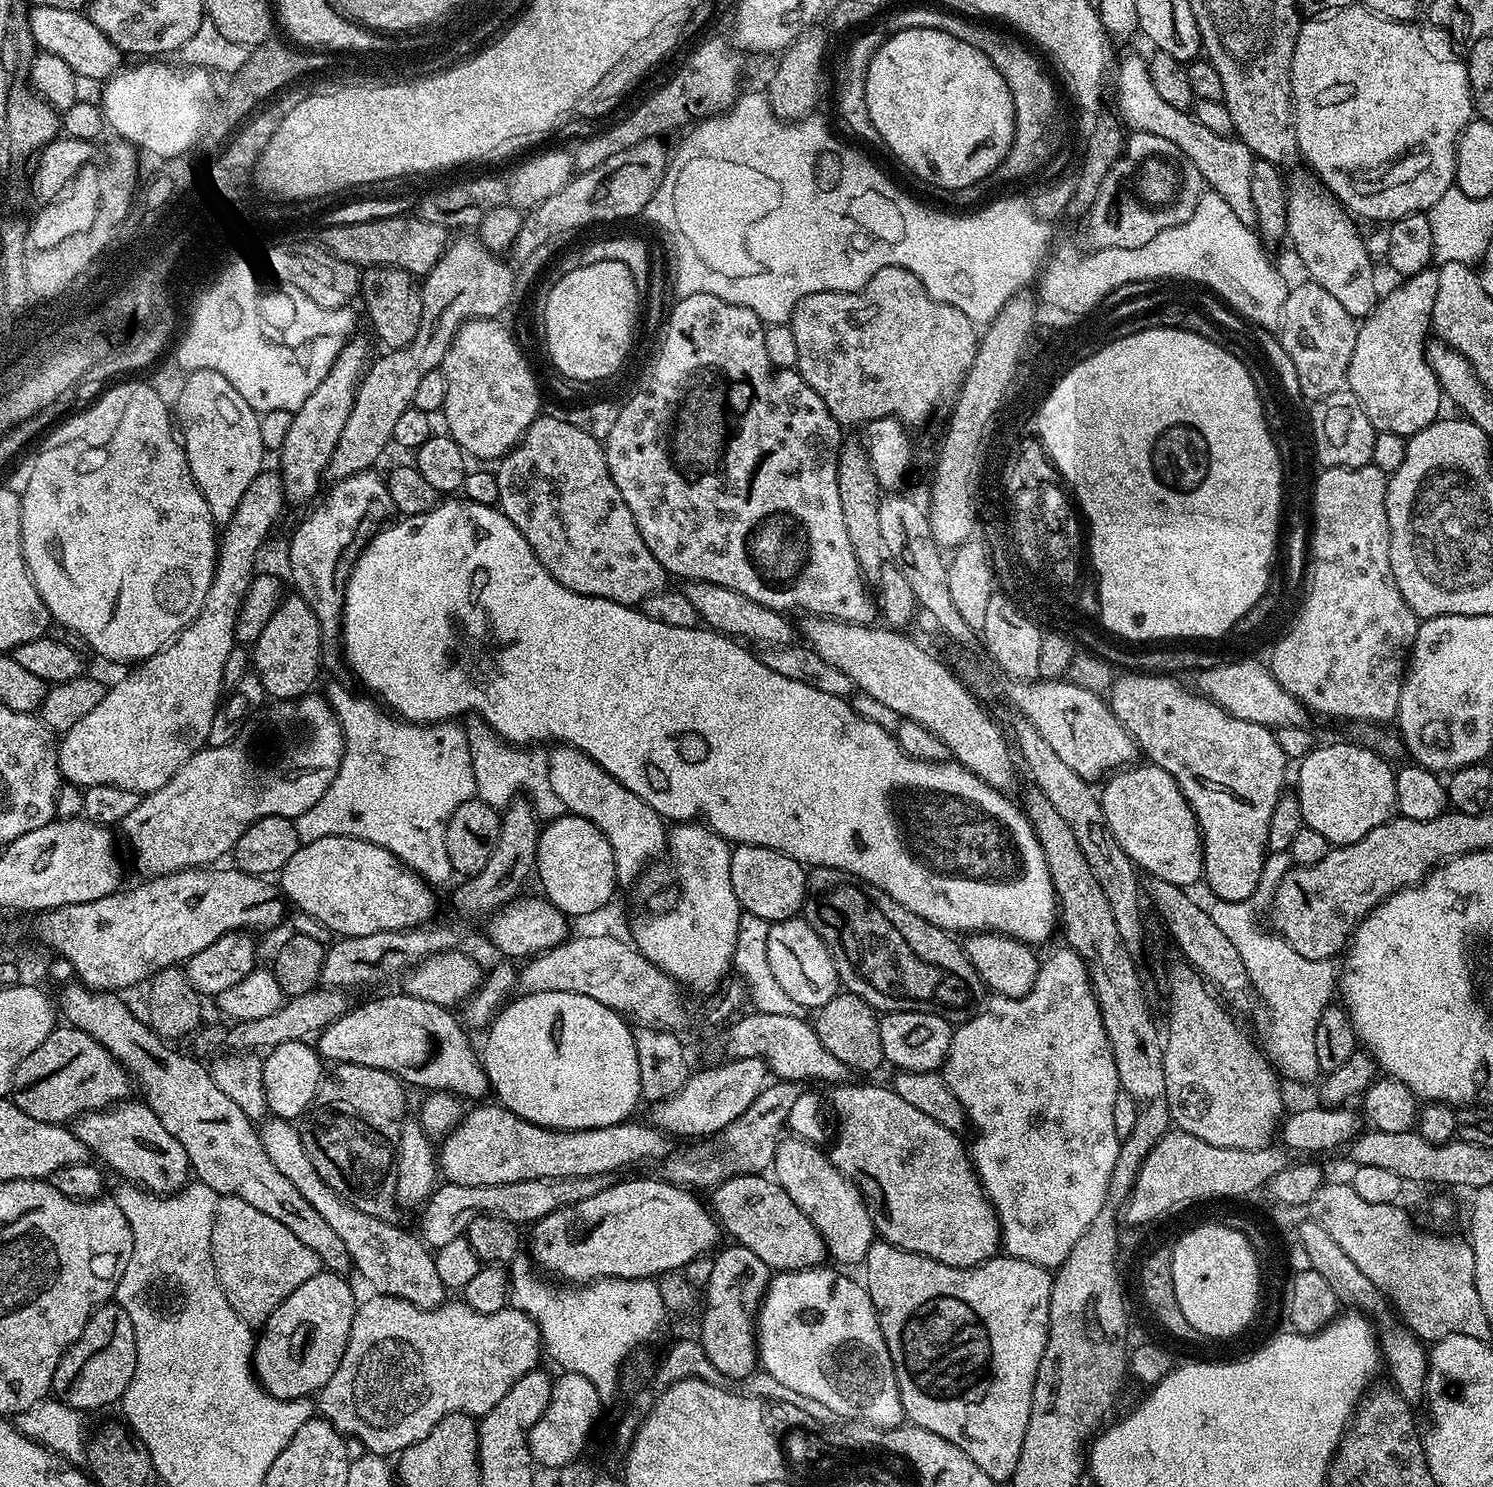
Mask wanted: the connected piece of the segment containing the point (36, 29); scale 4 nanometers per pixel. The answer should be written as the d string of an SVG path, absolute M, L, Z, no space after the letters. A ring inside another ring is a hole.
M35 6L31 11L26 26L30 31L32 42L40 52L49 52L57 58L62 58L62 62L66 62L66 66L70 66L70 70L74 70L77 76L94 78L101 82L108 81L120 71L122 54L118 46L114 46L114 42L110 42L110 38L106 38L106 34L102 34L102 30L98 30L98 26L94 26L94 22L83 11L54 10L51 6Z

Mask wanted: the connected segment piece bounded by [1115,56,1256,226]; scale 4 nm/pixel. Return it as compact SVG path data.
M1128 56L1121 62L1120 69L1116 72L1116 108L1115 111L1125 129L1132 132L1158 134L1158 138L1166 138L1166 142L1174 142L1174 146L1178 146L1178 150L1182 150L1182 154L1186 154L1190 158L1190 162L1194 162L1194 166L1198 166L1198 174L1202 174L1205 185L1211 191L1218 193L1230 205L1230 210L1234 210L1234 214L1238 214L1240 221L1249 226L1255 225L1254 202L1250 202L1250 170L1254 170L1254 157L1250 146L1243 144L1235 135L1213 134L1212 131L1206 130L1206 126L1202 126L1202 122L1196 120L1191 111L1170 106L1161 99L1150 80L1144 56L1143 58Z

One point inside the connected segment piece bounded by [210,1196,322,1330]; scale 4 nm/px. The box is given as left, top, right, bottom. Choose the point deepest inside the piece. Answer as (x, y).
(258, 1263)

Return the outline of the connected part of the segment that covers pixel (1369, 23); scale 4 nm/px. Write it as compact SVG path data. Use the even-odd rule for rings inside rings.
M1353 6L1341 8L1340 11L1325 14L1319 18L1308 18L1300 25L1298 42L1294 46L1292 59L1292 103L1294 105L1294 123L1296 125L1296 146L1301 157L1308 159L1313 168L1315 179L1319 180L1353 217L1364 220L1385 220L1391 222L1409 216L1415 212L1427 213L1429 208L1446 194L1448 188L1453 187L1456 178L1456 143L1460 131L1473 119L1472 92L1468 81L1468 69L1465 61L1443 60L1435 56L1424 45L1420 32L1408 22L1387 20L1375 16L1364 8Z

